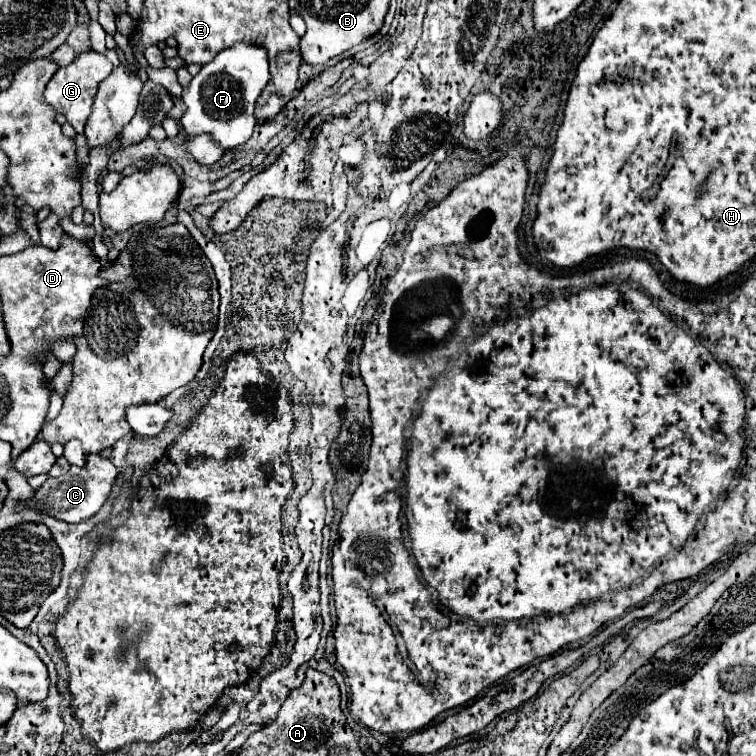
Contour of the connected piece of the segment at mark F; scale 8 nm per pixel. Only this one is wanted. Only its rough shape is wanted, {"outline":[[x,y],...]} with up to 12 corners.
{"outline":[[236,42],[184,88],[184,134],[226,150],[258,124],[268,50]]}

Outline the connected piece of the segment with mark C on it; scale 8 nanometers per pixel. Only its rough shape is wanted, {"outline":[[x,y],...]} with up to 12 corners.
{"outline":[[98,454],[36,490],[34,506],[70,524],[104,506],[118,468]]}

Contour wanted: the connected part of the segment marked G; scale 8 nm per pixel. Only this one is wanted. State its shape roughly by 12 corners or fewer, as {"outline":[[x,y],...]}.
{"outline":[[82,52],[46,86],[54,106],[84,132],[98,84],[112,64]]}

